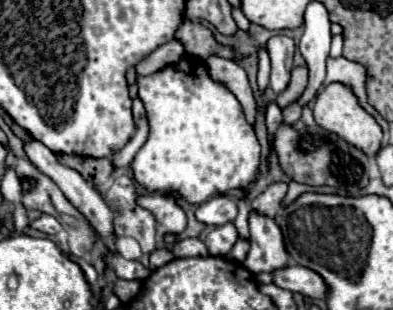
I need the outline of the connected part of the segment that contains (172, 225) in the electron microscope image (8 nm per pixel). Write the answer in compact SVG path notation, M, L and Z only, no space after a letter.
M138 196L138 204L144 206L144 208L148 208L156 216L156 220L158 220L158 234L160 236L164 236L168 232L180 234L186 228L186 214L178 206L178 202L176 202L174 196Z

